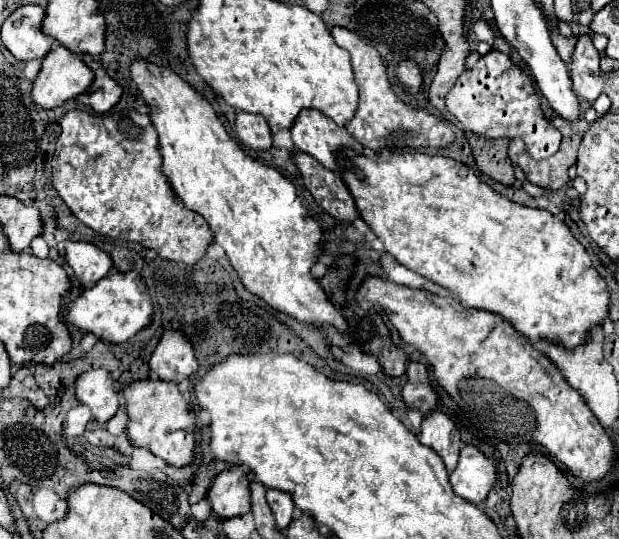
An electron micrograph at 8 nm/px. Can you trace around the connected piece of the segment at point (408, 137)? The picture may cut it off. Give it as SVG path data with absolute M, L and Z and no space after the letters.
M333 27L331 35L335 43L351 53L351 63L355 71L355 79L359 85L359 109L357 115L345 125L345 129L363 145L373 151L381 149L399 149L399 147L429 147L429 149L447 149L455 141L455 131L439 117L431 115L425 109L413 107L397 97L393 91L389 77L387 77L387 67L379 51L375 47L367 45L363 39L359 39L355 33L343 27Z

